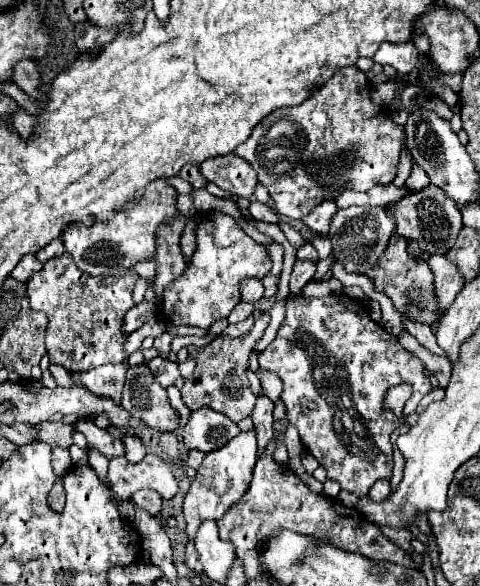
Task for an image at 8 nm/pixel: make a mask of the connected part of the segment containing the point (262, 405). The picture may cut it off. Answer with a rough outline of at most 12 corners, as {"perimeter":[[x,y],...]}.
{"perimeter":[[266,394],[256,396],[252,410],[258,452],[274,436],[272,402]]}

